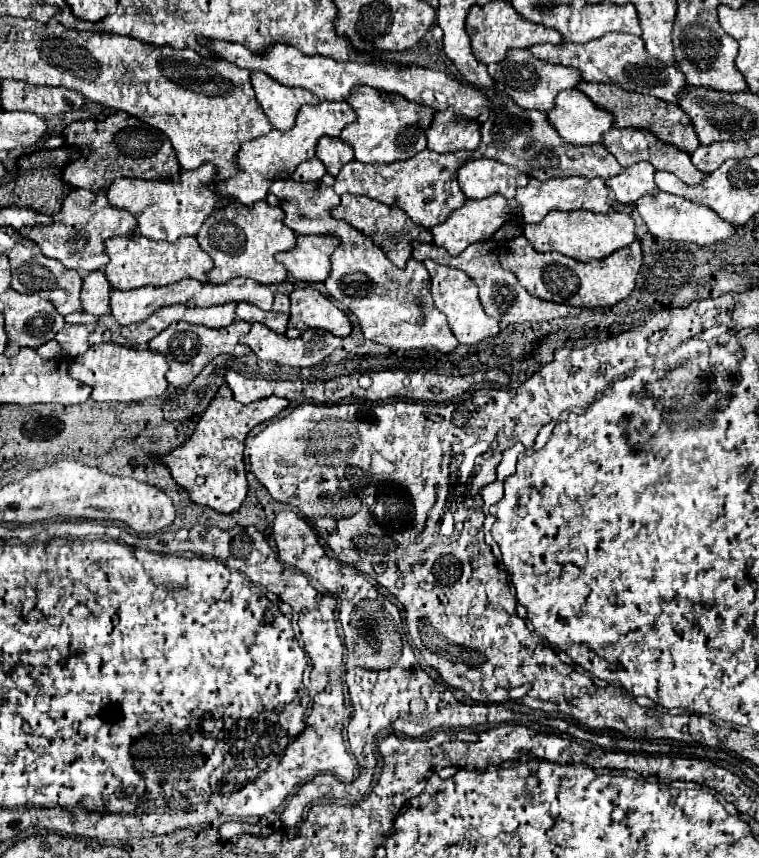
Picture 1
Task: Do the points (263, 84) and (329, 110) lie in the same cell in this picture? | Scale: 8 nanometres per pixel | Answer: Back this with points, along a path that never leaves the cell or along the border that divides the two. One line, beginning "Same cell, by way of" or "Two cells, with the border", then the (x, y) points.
Two cells, with the border (273, 128), (281, 132), (288, 131), (288, 129), (291, 129), (294, 126), (298, 111), (303, 106), (315, 105), (318, 104), (319, 101)

